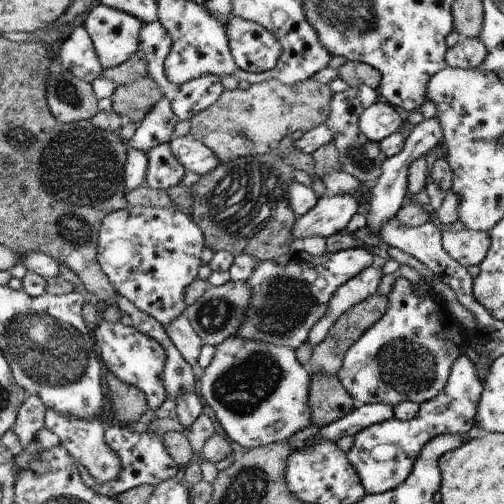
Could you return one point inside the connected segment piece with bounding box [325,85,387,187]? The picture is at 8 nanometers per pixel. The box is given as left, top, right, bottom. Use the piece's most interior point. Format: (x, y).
(359, 156)

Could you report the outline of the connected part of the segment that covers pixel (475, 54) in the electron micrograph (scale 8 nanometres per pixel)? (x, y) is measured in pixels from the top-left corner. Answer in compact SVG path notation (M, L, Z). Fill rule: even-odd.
M461 38L445 54L448 67L457 69L478 69L488 54L485 44L478 38Z

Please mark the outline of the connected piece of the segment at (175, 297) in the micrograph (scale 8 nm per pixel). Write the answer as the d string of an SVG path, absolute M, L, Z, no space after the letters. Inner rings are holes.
M174 204L167 207L128 205L106 216L97 242L97 261L116 292L164 326L185 312L187 306L184 306L184 290L196 280L200 268L200 254L204 248L202 231L193 219L188 218Z

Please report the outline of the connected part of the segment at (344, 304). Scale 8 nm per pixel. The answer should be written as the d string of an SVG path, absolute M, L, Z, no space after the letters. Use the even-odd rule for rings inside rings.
M383 256L380 262L369 267L362 274L348 281L329 298L329 304L323 317L313 326L309 334L308 341L314 348L319 342L322 342L328 331L334 326L334 323L347 310L355 307L358 303L366 300L369 296L376 294L378 285L381 284L381 266Z

